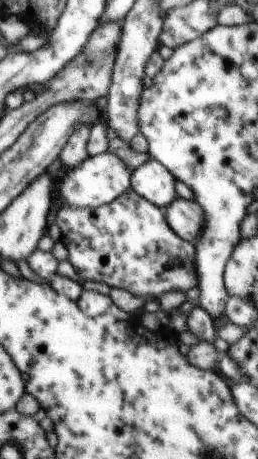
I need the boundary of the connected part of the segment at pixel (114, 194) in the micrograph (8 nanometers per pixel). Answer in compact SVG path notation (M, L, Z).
M103 153L97 156L91 156L85 163L79 167L70 169L65 175L63 185L57 189L57 195L61 201L62 207L79 207L85 209L98 209L99 207L114 203L120 199L127 191L133 189L133 173L127 163L113 153Z

